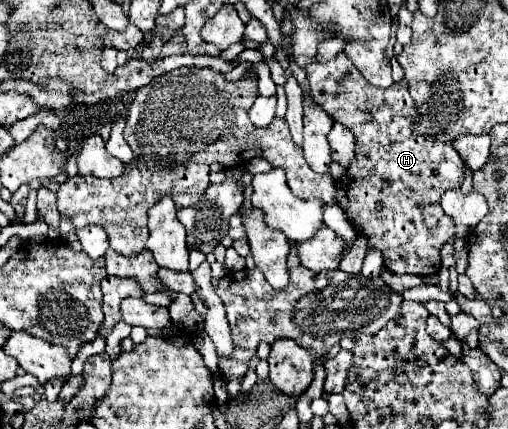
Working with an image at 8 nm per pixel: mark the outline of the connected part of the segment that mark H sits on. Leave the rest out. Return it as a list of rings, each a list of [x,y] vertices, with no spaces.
[[[338,54],[336,58],[332,58],[328,64],[318,64],[318,62],[312,62],[306,66],[306,74],[308,74],[308,80],[310,80],[310,90],[312,90],[312,98],[314,102],[318,102],[326,112],[328,116],[332,116],[336,122],[344,124],[346,128],[352,130],[354,138],[356,138],[356,158],[352,160],[350,168],[346,170],[346,176],[340,178],[340,182],[336,182],[338,186],[338,198],[340,198],[340,208],[346,212],[346,218],[354,224],[356,230],[360,230],[364,236],[368,236],[370,240],[370,248],[378,248],[382,254],[384,254],[384,268],[388,268],[390,272],[394,274],[416,274],[416,276],[430,276],[430,274],[436,274],[440,270],[440,246],[452,238],[452,220],[444,214],[444,210],[440,208],[440,196],[450,190],[450,188],[460,188],[462,186],[462,180],[464,180],[464,164],[460,162],[460,156],[456,154],[456,150],[452,148],[452,144],[444,144],[444,142],[432,142],[432,138],[424,138],[424,136],[416,136],[412,132],[412,126],[416,124],[416,108],[412,104],[412,98],[408,94],[408,86],[406,82],[396,82],[392,84],[390,88],[378,88],[378,86],[372,86],[368,84],[362,74],[352,66],[352,62],[346,58],[346,54]]]

